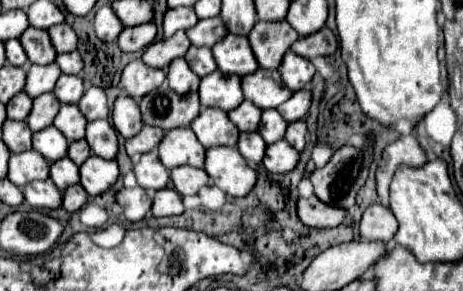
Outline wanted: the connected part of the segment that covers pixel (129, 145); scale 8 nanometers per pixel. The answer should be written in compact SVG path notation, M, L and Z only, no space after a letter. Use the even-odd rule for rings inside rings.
M145 126L145 128L141 130L141 134L129 138L129 140L125 142L127 154L133 156L133 154L137 154L137 152L143 154L143 152L153 152L153 150L157 150L157 146L159 146L159 142L163 140L163 136L165 136L165 130L155 128L155 126Z

